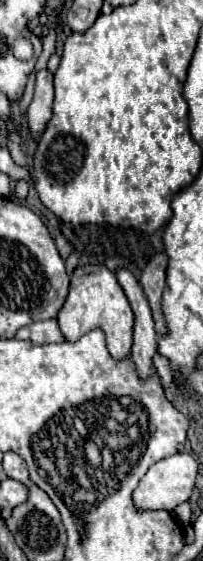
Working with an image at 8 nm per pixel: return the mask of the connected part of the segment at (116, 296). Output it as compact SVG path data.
M79 266L71 274L71 288L63 308L57 314L59 328L67 342L79 340L79 336L101 328L107 336L107 350L113 360L123 360L131 352L131 332L133 332L133 312L117 276L105 266Z

